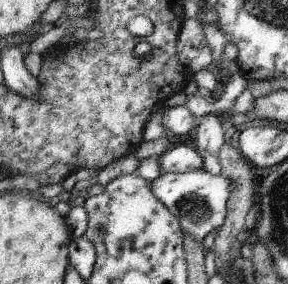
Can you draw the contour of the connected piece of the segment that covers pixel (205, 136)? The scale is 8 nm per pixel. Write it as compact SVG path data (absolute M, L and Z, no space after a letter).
M214 113L203 115L196 126L196 144L198 149L217 156L227 139L228 128L224 119Z

